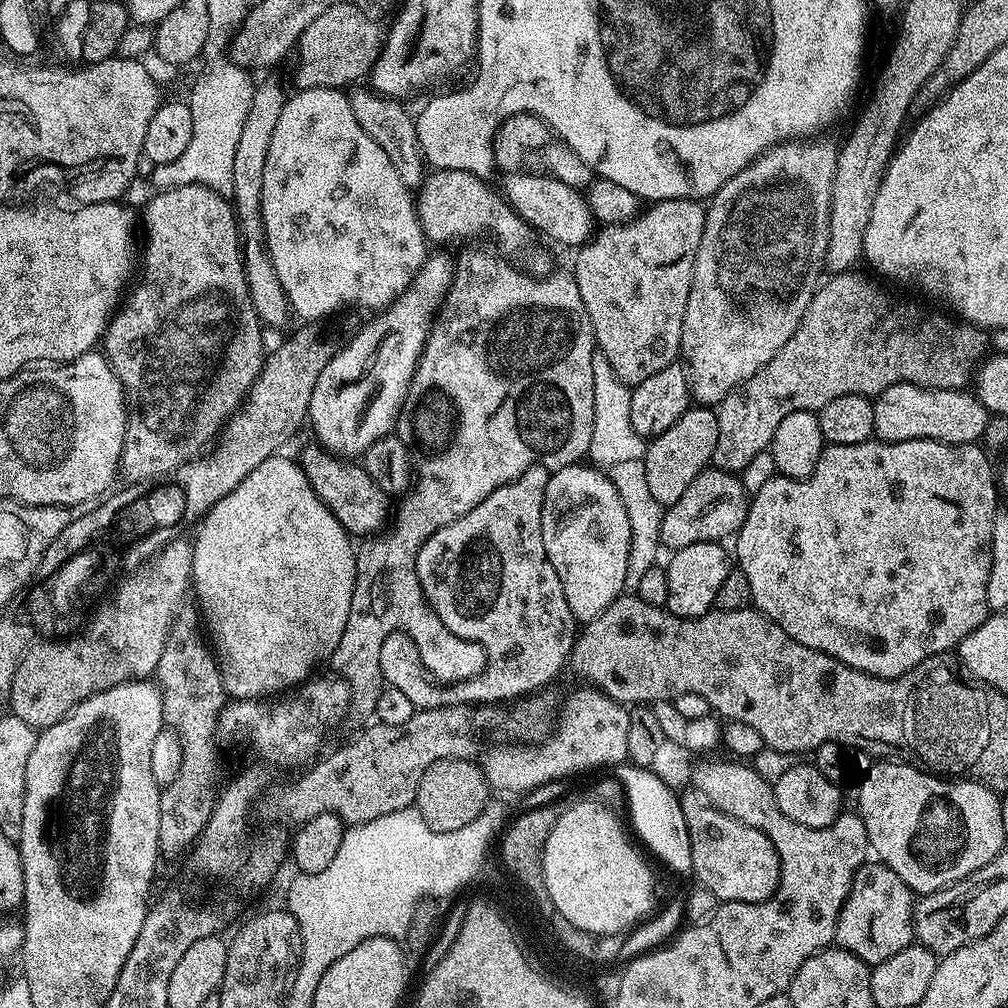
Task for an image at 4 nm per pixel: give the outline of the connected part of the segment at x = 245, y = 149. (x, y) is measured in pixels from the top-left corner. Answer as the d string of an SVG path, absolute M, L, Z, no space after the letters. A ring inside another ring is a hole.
M257 83L253 90L253 100L239 135L234 155L234 190L231 203L236 213L236 226L242 237L242 255L244 257L244 277L248 283L248 293L256 315L265 325L284 324L290 317L288 299L278 282L271 258L264 242L264 223L262 222L262 170L266 168L266 150L270 150L270 138L274 138L274 129L278 127L278 117L282 115L282 106L286 91L280 84Z

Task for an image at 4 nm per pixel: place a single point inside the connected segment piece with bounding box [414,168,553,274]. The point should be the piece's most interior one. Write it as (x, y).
(450, 204)

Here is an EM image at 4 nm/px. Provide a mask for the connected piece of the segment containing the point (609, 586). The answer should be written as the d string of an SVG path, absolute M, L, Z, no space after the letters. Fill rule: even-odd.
M584 462L571 464L553 471L544 491L542 546L546 546L550 566L554 566L558 582L562 582L562 594L566 594L570 614L577 622L598 618L610 602L622 595L626 582L626 558L630 558L630 518L626 518L626 506L622 506L622 498L618 498L611 475L604 473L603 476L600 472L603 471L599 467Z

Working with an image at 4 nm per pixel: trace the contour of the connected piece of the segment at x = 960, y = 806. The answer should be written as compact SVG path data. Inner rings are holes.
M876 762L863 773L860 808L871 851L913 893L927 894L957 884L1005 851L1001 797L987 784L941 778L903 762Z

